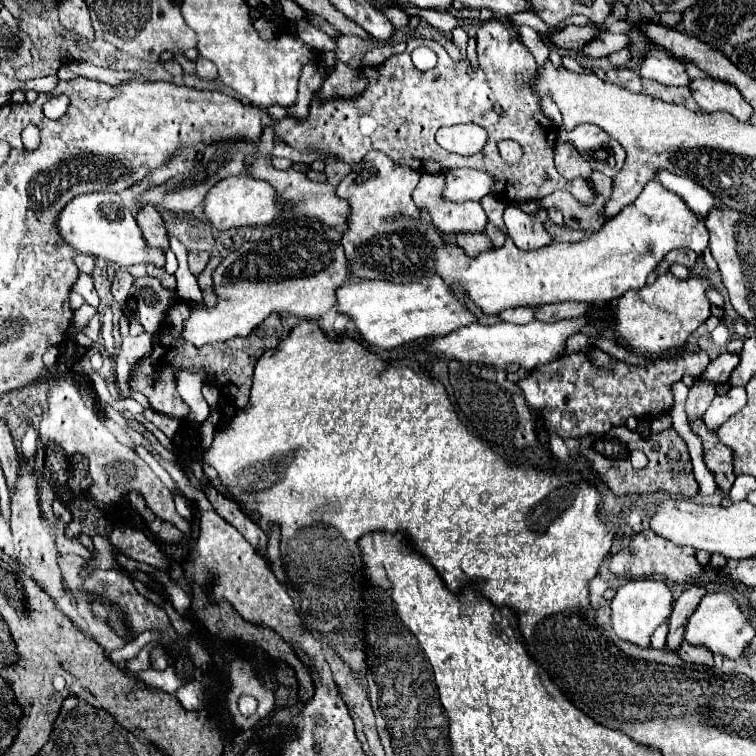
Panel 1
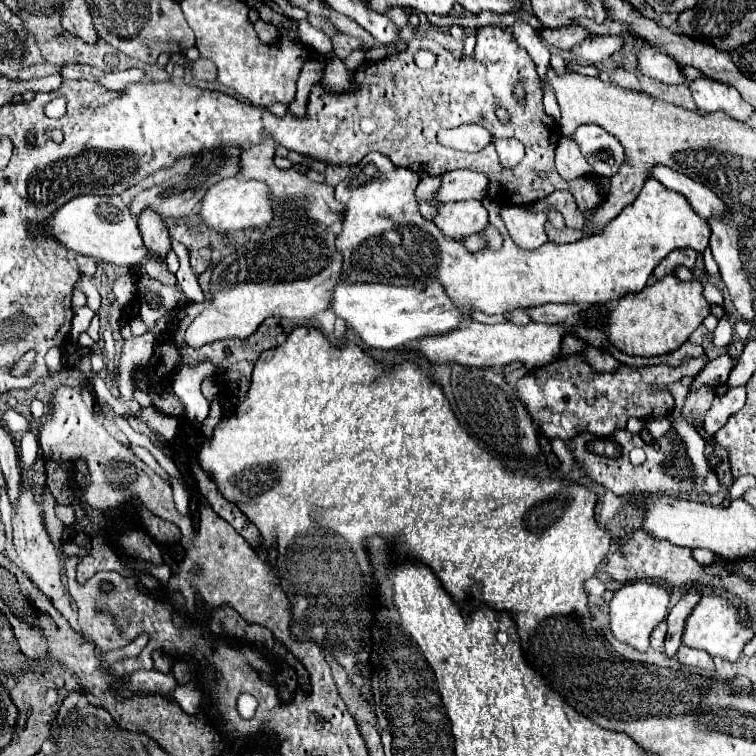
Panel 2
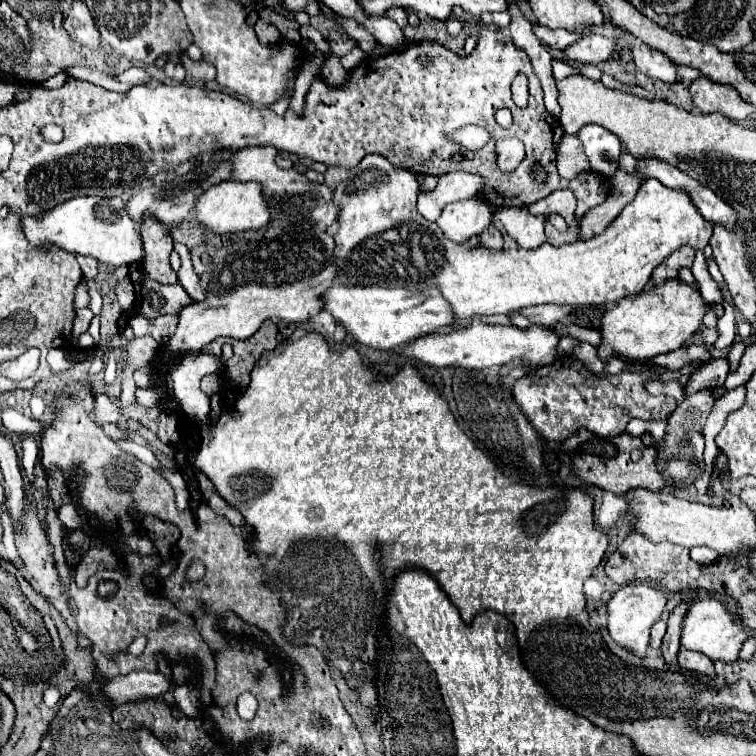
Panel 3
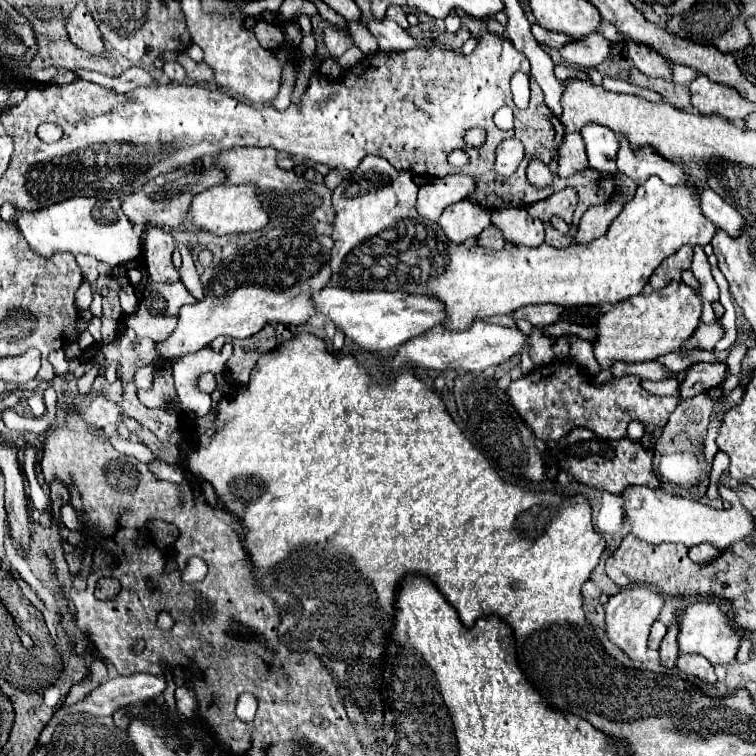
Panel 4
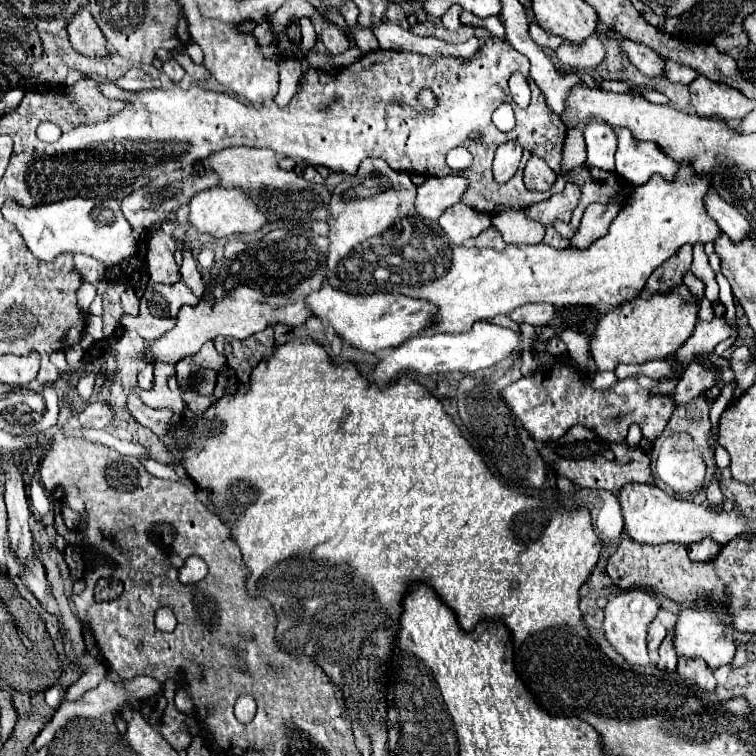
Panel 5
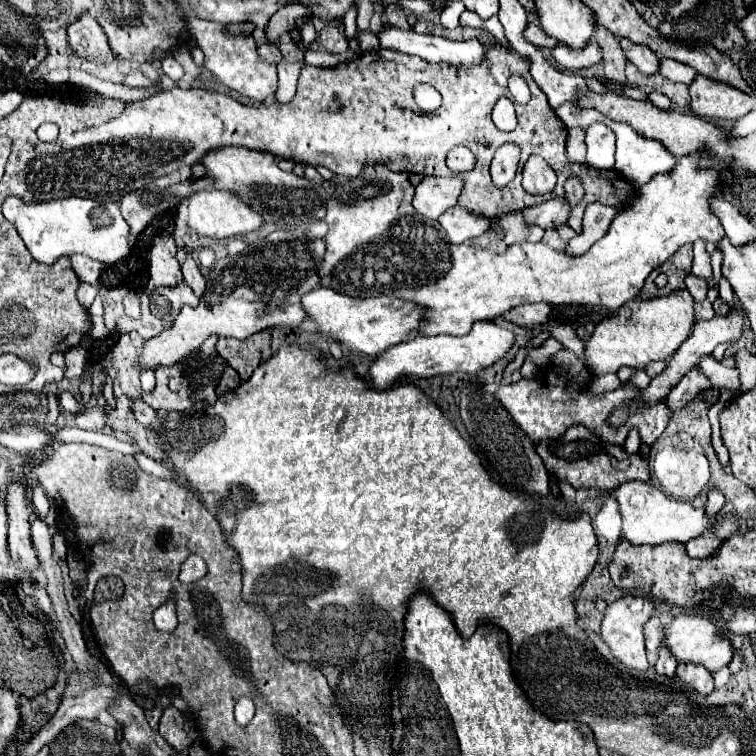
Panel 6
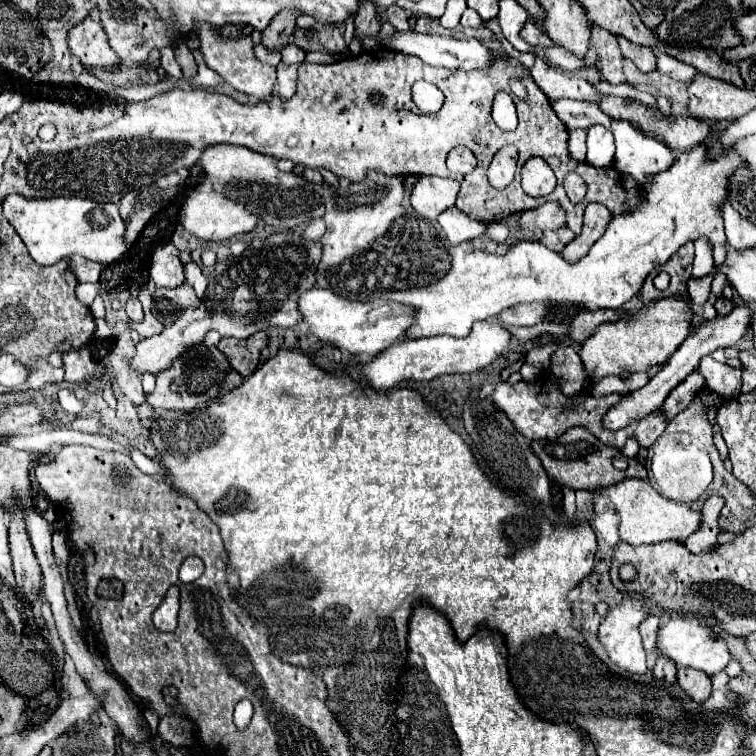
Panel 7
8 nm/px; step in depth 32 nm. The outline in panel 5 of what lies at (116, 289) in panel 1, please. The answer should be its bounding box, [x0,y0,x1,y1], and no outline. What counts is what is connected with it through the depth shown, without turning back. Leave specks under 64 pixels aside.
[122,288,140,316]

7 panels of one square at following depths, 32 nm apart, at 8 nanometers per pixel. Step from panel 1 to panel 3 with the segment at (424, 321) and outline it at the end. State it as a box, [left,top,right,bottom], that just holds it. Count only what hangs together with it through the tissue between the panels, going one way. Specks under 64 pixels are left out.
[326,286,456,350]

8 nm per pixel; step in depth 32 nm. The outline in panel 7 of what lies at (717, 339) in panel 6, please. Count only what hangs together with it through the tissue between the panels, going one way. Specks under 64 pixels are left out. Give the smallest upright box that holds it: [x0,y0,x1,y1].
[604,306,750,430]

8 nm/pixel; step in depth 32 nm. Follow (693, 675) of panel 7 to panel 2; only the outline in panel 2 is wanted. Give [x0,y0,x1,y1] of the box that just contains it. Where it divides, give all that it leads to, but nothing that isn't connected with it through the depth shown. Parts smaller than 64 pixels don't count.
[678,646,714,672]

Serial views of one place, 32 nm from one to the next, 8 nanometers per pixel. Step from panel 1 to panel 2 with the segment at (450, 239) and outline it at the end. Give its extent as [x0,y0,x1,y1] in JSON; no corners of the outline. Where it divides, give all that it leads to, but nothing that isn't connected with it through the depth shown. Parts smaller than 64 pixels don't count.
[460,234,486,252]

